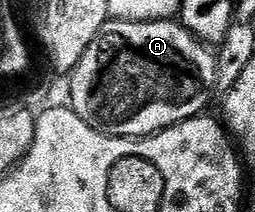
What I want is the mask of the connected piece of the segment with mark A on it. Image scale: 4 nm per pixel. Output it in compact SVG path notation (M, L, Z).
M110 18L95 34L87 54L68 77L71 84L73 112L96 132L108 136L140 138L154 136L164 128L174 128L179 122L200 116L206 111L209 99L217 86L217 52L202 44L192 32L176 19L155 22L123 22Z

